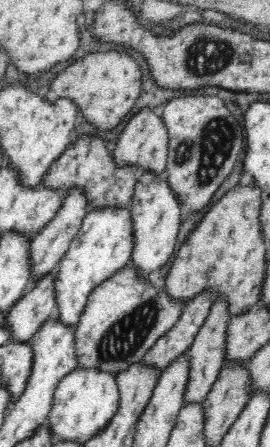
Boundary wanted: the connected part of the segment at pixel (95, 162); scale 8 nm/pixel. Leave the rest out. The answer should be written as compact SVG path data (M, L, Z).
M79 136L76 143L70 146L64 151L64 154L56 159L48 172L43 176L42 184L48 190L56 190L61 192L62 200L65 196L70 194L72 190L82 191L86 203L88 203L88 209L123 209L129 208L131 200L135 191L135 184L139 181L141 172L138 168L119 168L113 160L113 155L108 153L106 148L106 142L100 140L98 136Z

